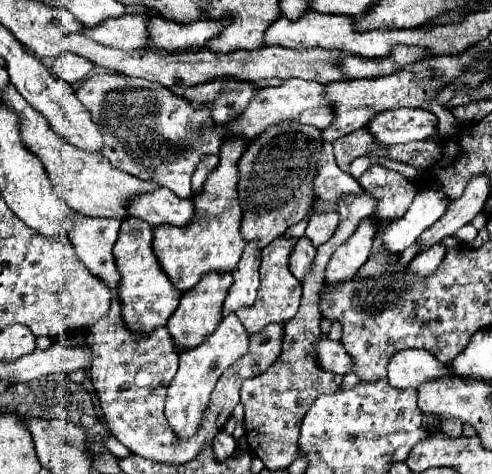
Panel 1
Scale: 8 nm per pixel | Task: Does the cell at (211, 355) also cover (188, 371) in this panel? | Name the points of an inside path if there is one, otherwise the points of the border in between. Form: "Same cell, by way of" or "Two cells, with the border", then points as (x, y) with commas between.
Same cell, by way of (202, 367)

